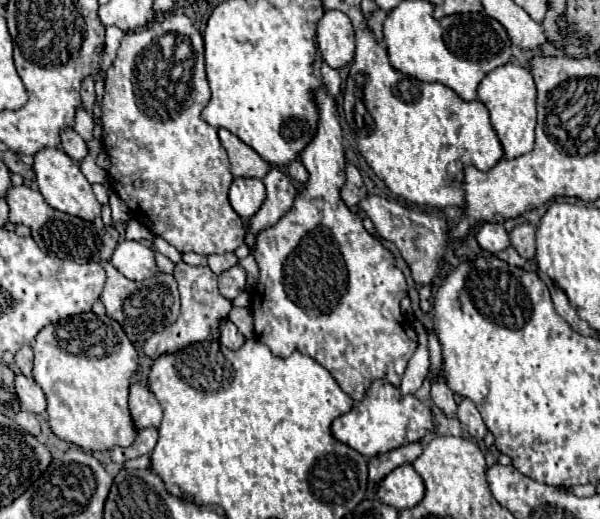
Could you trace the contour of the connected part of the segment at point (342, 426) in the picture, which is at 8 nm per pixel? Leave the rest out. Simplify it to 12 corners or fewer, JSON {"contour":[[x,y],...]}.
{"contour":[[374,380],[330,428],[364,458],[422,440],[430,408]]}

